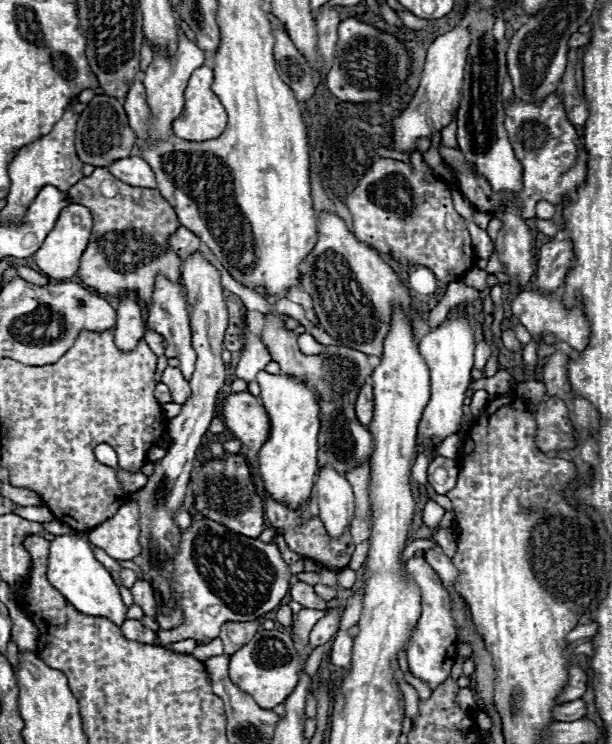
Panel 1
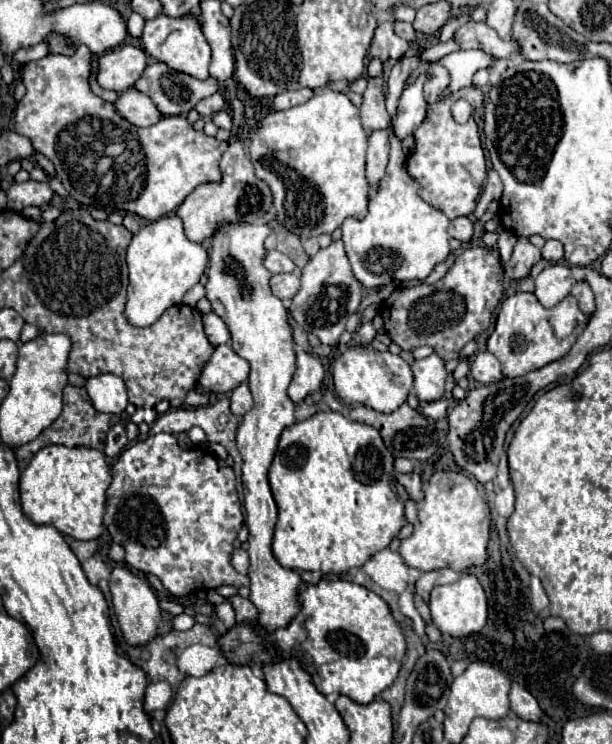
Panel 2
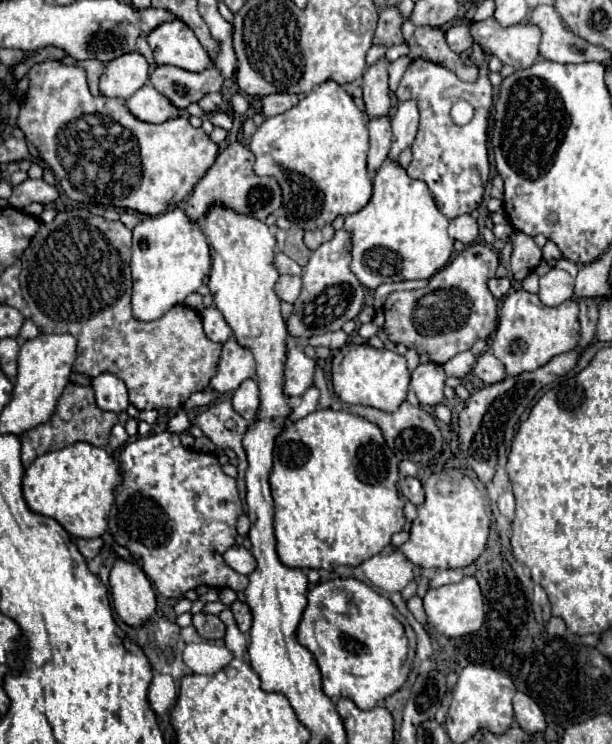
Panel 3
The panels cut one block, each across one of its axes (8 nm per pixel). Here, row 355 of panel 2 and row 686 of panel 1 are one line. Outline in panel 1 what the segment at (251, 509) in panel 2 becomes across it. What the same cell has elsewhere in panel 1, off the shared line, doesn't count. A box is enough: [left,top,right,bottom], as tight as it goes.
[228,630,300,710]

